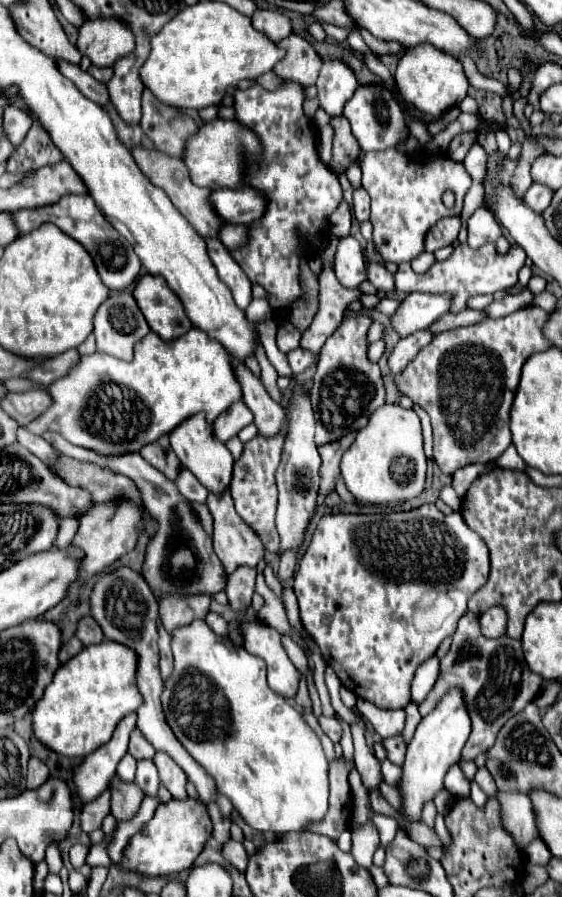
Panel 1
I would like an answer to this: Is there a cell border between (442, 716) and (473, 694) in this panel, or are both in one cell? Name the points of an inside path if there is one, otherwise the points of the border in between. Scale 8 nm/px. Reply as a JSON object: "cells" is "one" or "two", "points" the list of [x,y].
{"cells":"two","points":[[421,717],[426,717],[432,710],[435,710],[438,702],[445,698],[450,690],[458,689],[461,690],[467,713],[470,715],[471,730]]}

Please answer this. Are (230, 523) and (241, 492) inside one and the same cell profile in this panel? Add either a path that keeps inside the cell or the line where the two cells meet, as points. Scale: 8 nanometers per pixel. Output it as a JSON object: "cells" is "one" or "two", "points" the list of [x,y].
{"cells":"two","points":[[229,487],[231,488],[231,495],[239,517],[243,518],[244,522],[258,535],[265,551]]}

